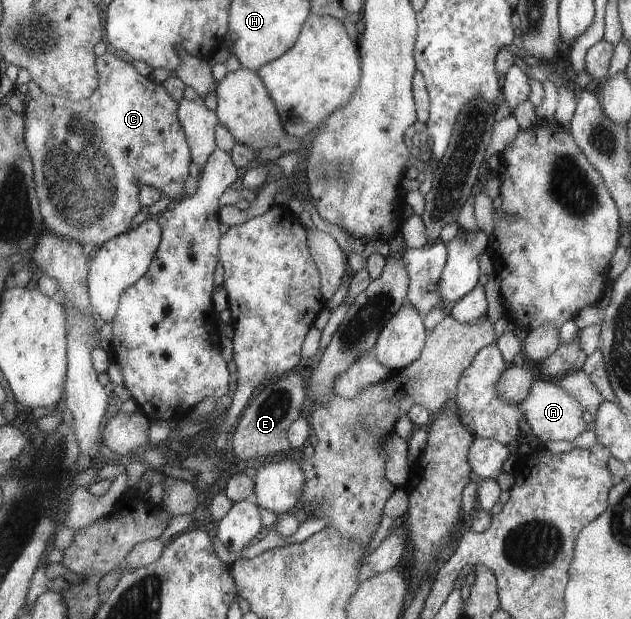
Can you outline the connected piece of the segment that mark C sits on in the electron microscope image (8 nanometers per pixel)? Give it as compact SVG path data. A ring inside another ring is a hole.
M104 54L103 56L99 56L96 62L100 73L100 84L97 91L95 91L91 97L74 102L63 96L42 94L38 98L27 99L23 113L28 123L26 125L26 141L29 151L32 153L34 181L36 183L36 191L40 197L40 206L46 227L53 232L54 236L62 240L76 242L82 246L87 245L87 243L92 243L95 250L98 250L103 244L107 244L109 240L130 230L131 221L135 219L135 215L139 213L139 208L141 207L141 201L139 201L139 187L150 185L157 188L161 191L162 196L167 195L170 197L170 206L179 203L179 201L187 197L185 182L187 178L190 177L189 167L191 167L193 158L192 146L189 145L184 125L181 123L180 117L178 116L180 102L177 103L161 83L153 83L147 76L139 75L139 73L135 71L133 65L125 62L118 55L113 57L112 54Z

